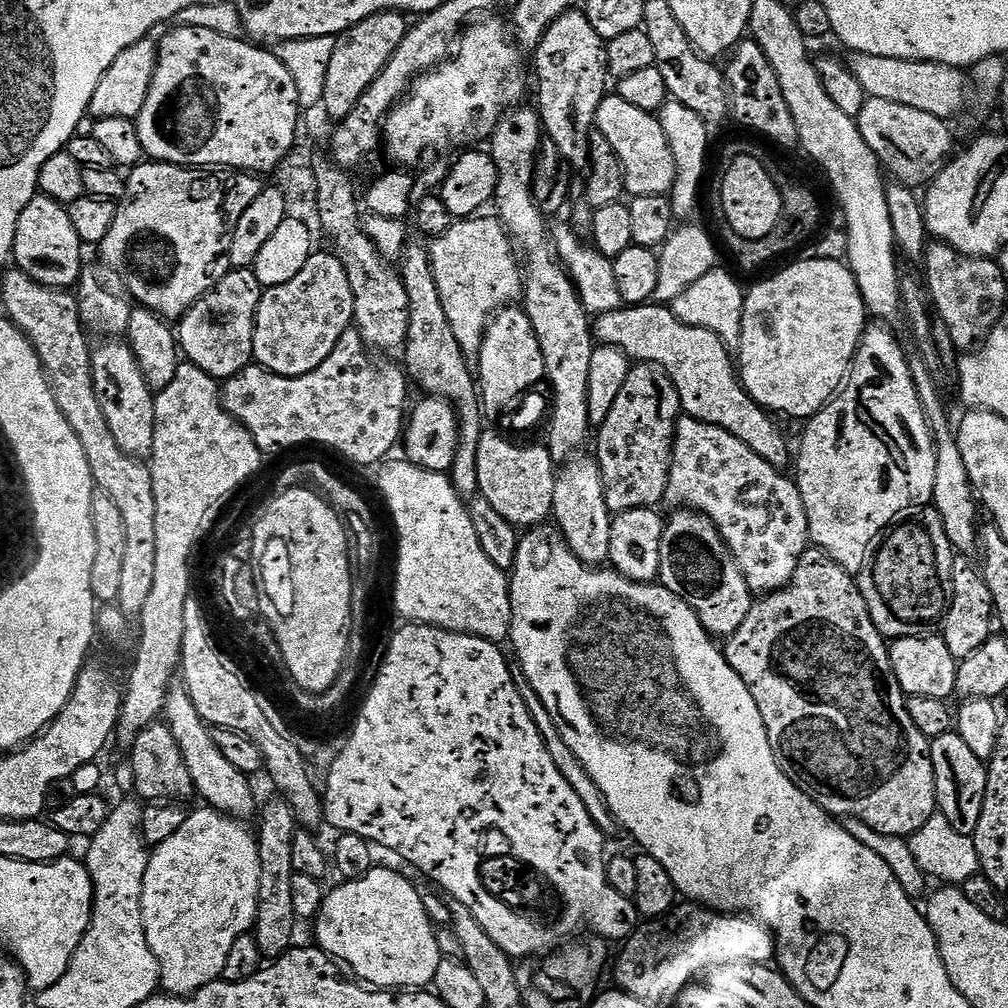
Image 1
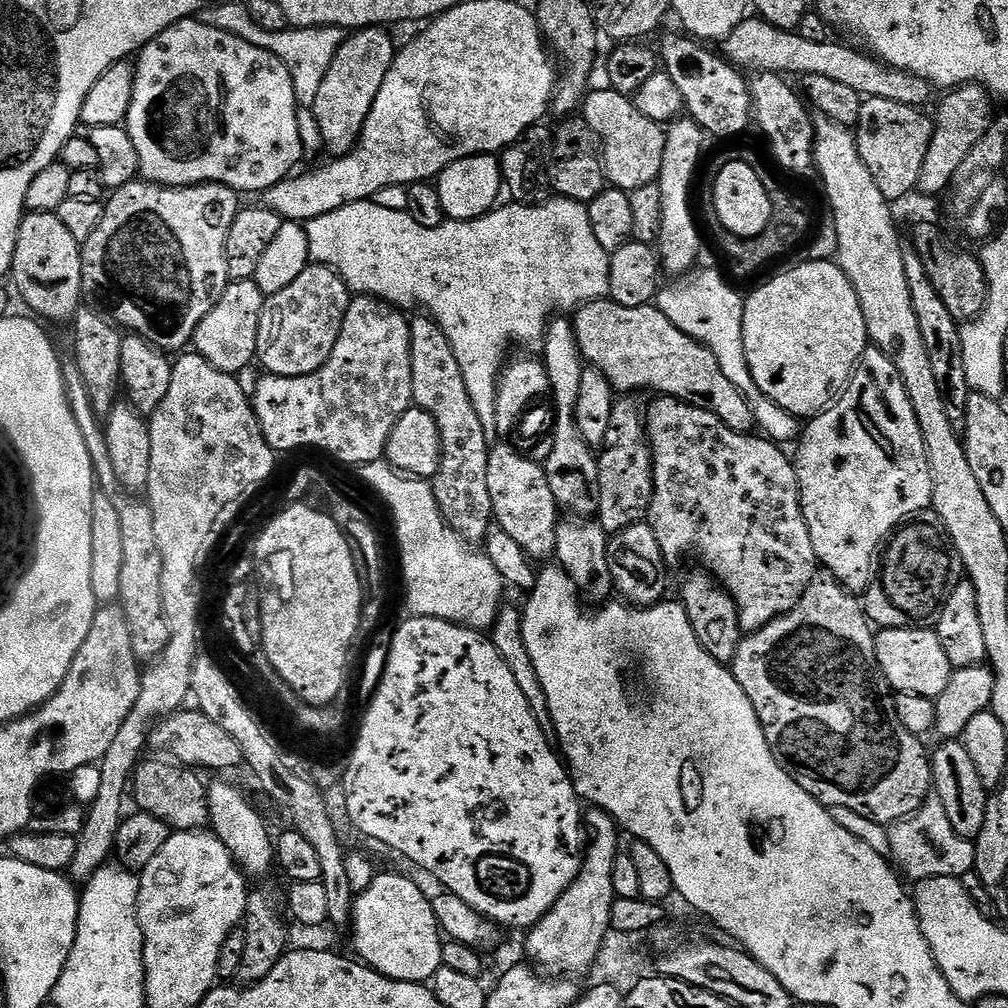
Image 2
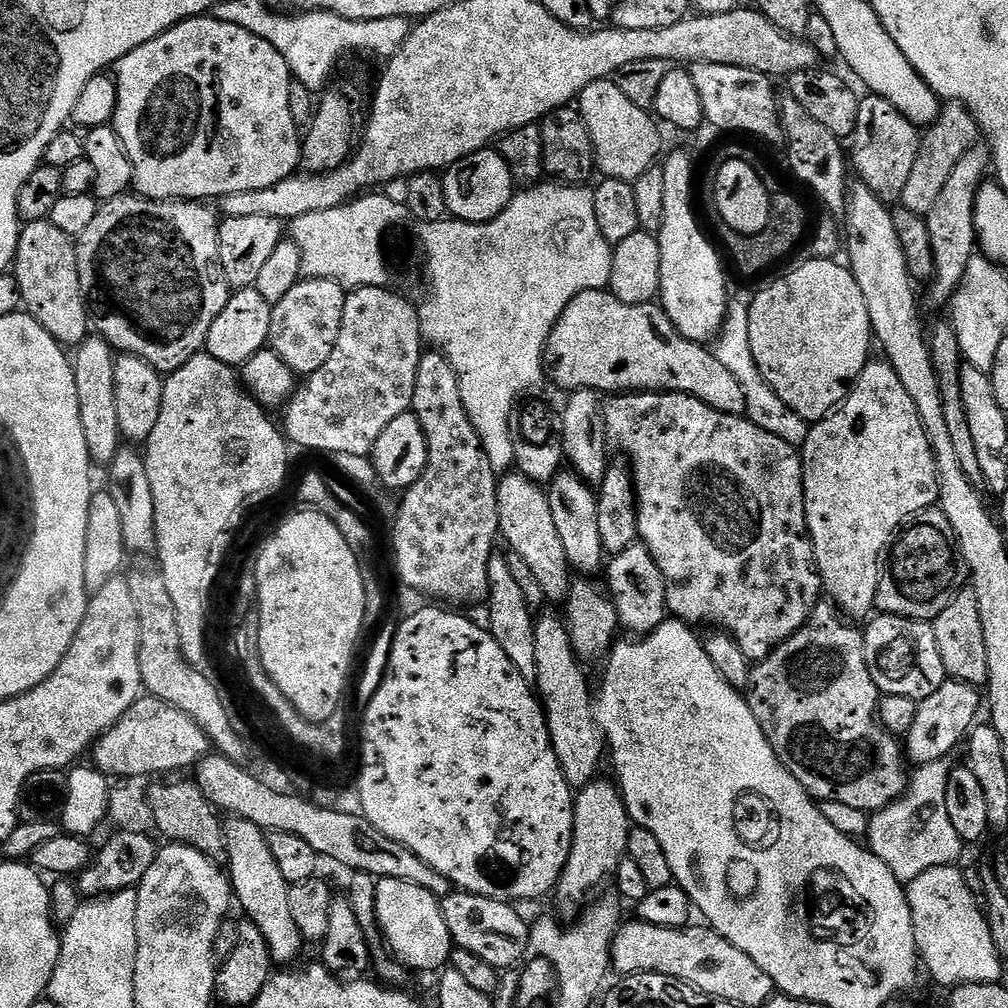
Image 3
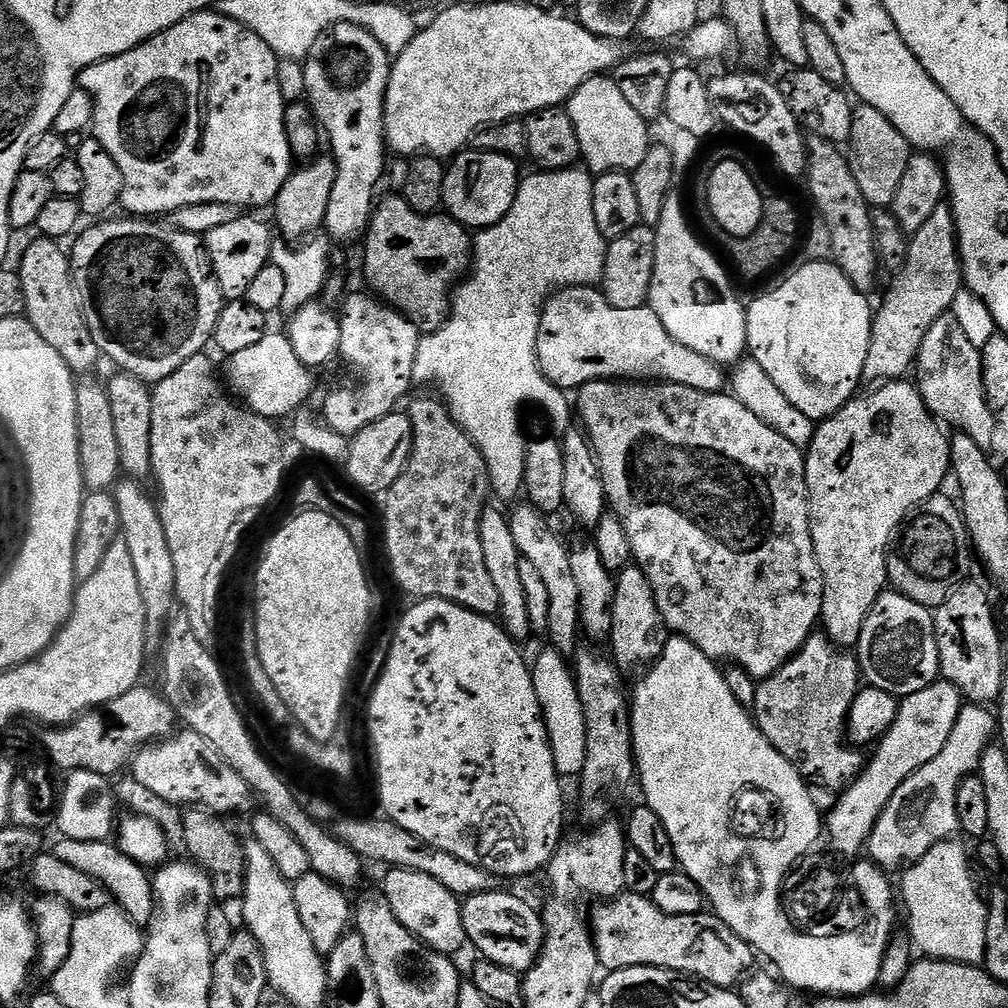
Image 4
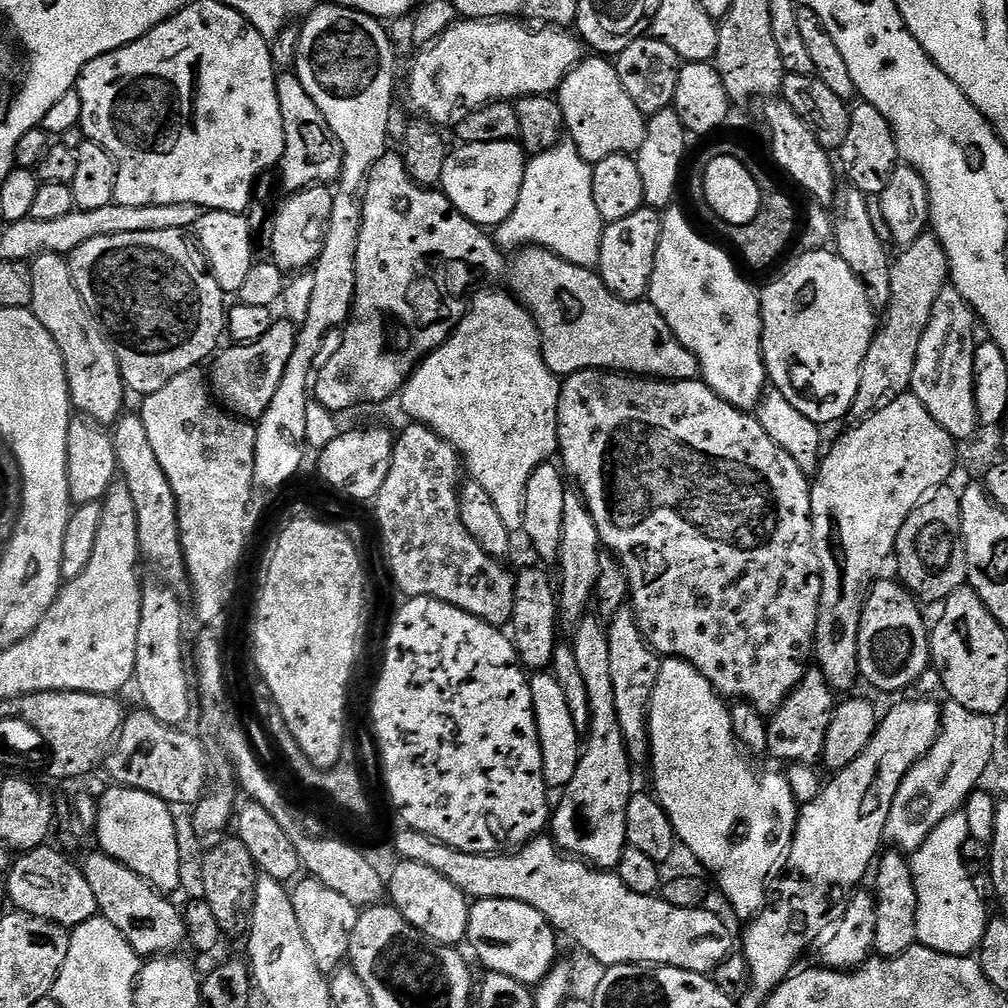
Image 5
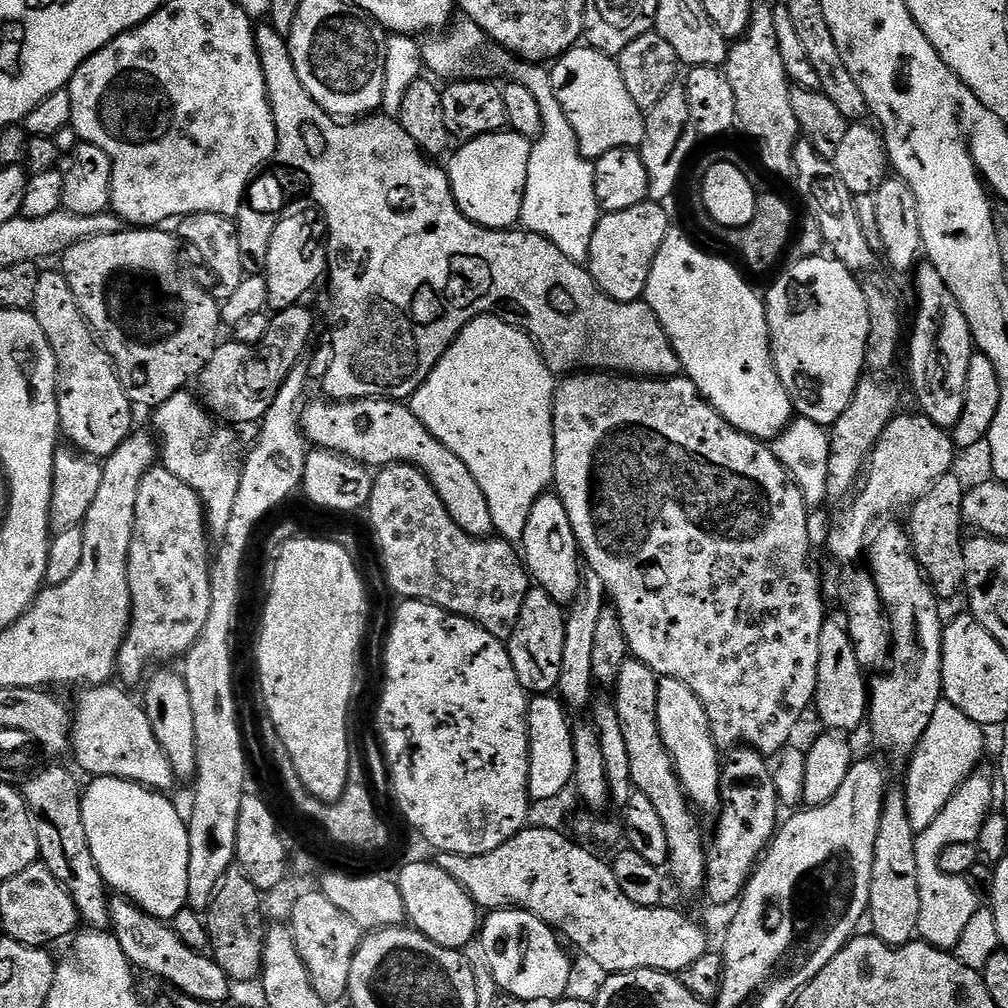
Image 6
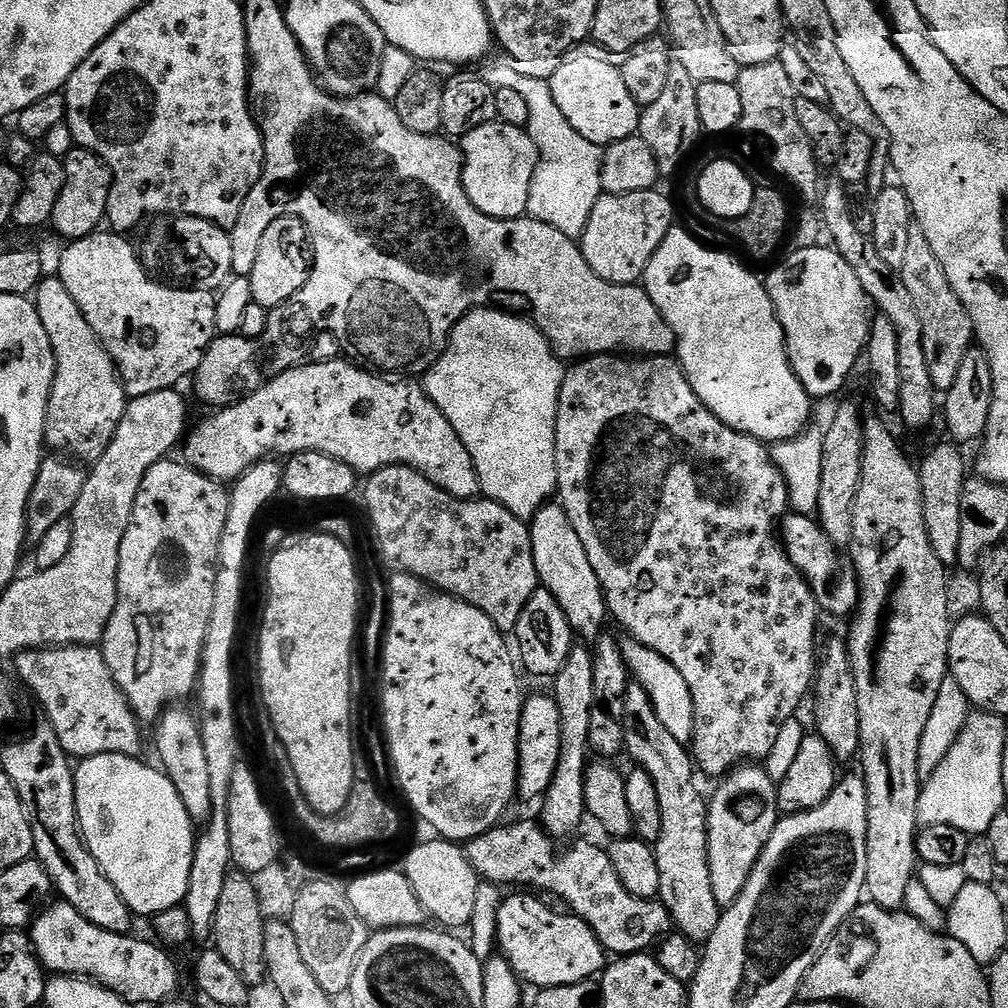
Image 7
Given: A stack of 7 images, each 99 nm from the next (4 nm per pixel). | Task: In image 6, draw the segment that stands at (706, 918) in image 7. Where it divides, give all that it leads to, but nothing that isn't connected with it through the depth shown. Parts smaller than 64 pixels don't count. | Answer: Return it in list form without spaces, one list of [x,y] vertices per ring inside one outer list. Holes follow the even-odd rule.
[[[629,658],[622,662],[614,685],[616,713],[618,722],[622,726],[626,751],[630,757],[632,787],[635,791],[646,794],[646,798],[650,798],[650,803],[658,809],[658,815],[662,817],[662,827],[666,829],[672,876],[682,887],[700,890],[704,886],[706,836],[700,833],[700,824],[692,813],[693,805],[684,792],[672,761],[671,751],[666,746],[662,738],[662,730],[658,726],[659,689],[660,680],[655,670],[646,662]]]

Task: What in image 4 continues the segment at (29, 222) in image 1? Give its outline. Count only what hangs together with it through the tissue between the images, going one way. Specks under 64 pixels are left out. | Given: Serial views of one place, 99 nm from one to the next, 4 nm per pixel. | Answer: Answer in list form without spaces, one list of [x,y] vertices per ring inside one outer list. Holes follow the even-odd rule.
[[[40,239],[25,250],[18,267],[20,284],[24,288],[23,311],[68,365],[76,370],[92,368],[99,362],[100,356],[102,360],[102,344],[99,339],[96,341],[98,332],[90,319],[85,293],[76,283],[69,253],[60,245],[63,243],[59,239]]]

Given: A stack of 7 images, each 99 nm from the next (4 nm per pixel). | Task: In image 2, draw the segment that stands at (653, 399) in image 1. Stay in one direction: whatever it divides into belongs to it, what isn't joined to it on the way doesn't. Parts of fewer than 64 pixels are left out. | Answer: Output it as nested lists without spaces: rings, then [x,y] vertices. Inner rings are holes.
[[[624,394],[613,403],[610,426],[604,445],[598,449],[598,490],[595,519],[604,531],[615,534],[626,526],[641,523],[652,501],[652,448],[648,445],[646,412],[632,394]]]

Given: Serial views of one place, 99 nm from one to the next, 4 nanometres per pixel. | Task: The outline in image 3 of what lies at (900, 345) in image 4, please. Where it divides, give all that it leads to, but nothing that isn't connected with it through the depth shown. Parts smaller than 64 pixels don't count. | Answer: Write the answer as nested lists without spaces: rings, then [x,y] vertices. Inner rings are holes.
[[[977,146],[968,148],[966,154],[950,170],[950,178],[946,178],[946,186],[934,198],[934,206],[930,206],[926,221],[930,234],[930,250],[934,260],[934,275],[930,280],[932,286],[932,300],[936,304],[947,305],[951,301],[953,292],[960,285],[964,277],[966,262],[977,251],[978,241],[976,227],[973,224],[974,206],[976,205],[976,190],[982,183],[983,174],[990,168],[990,152],[987,147]]]

